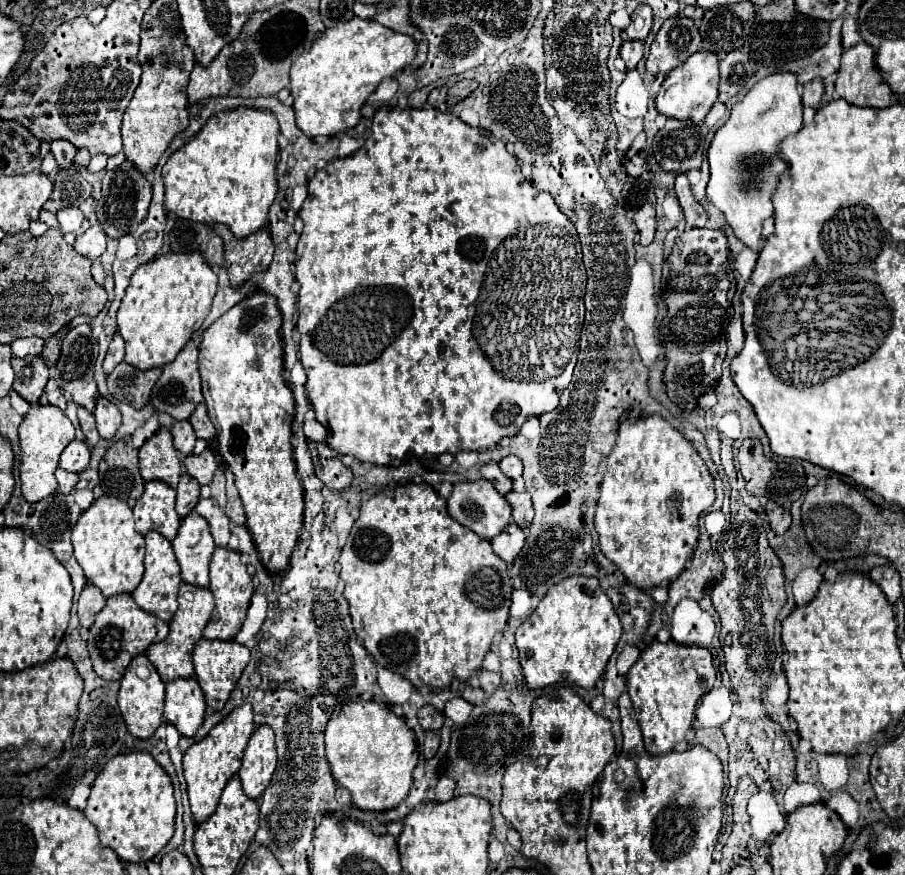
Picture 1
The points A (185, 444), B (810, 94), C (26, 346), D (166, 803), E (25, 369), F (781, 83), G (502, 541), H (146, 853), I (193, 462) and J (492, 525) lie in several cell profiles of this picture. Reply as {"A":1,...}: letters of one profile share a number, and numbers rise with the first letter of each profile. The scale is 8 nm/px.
{"A":1,"B":2,"C":3,"D":4,"E":5,"F":6,"G":7,"H":4,"I":8,"J":9}

